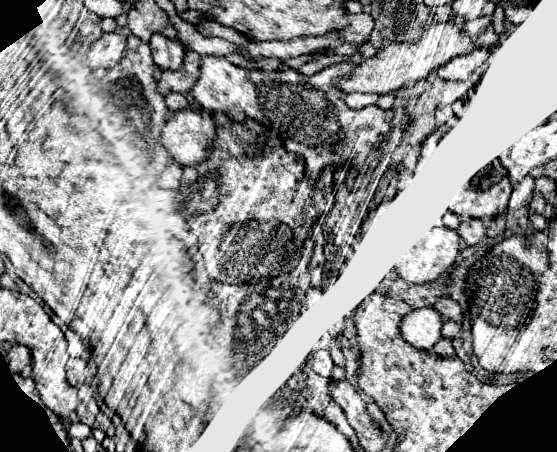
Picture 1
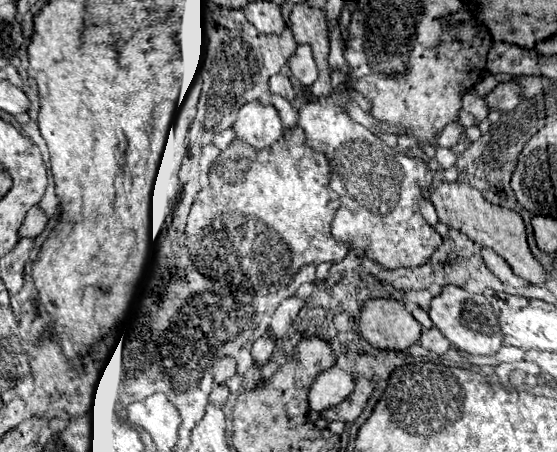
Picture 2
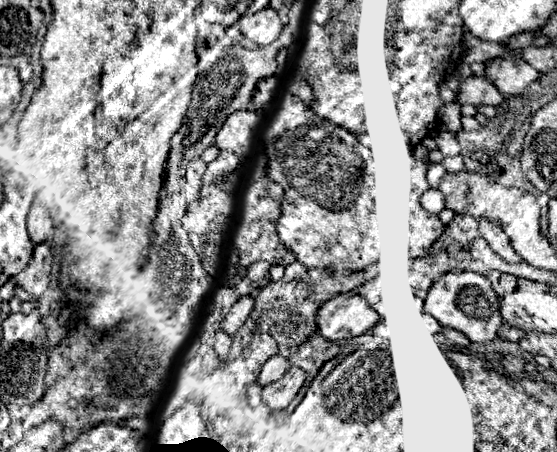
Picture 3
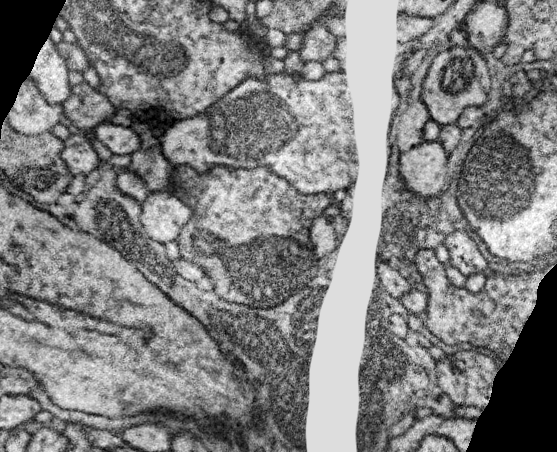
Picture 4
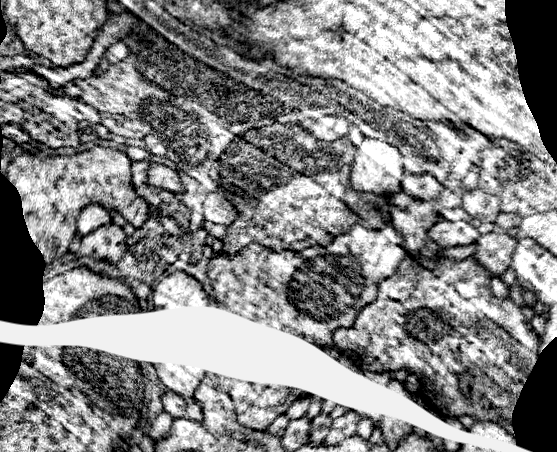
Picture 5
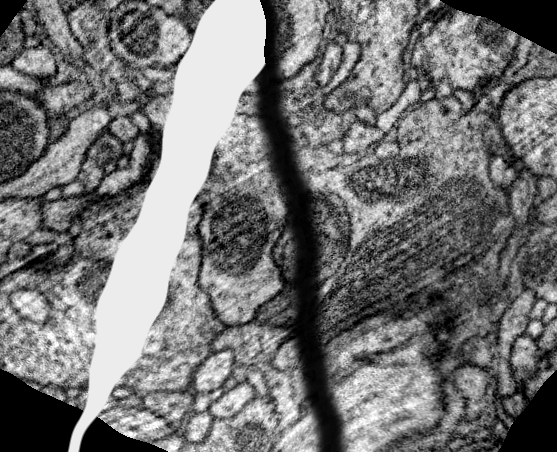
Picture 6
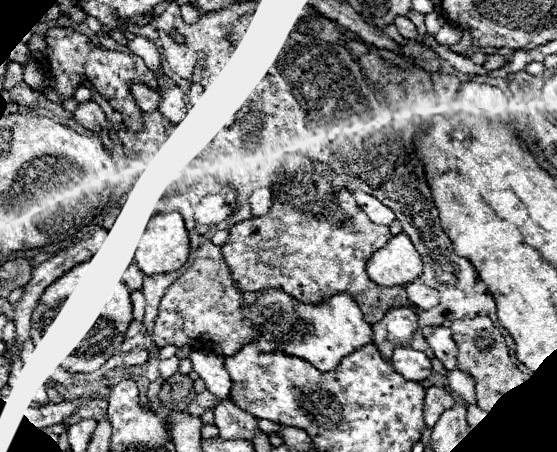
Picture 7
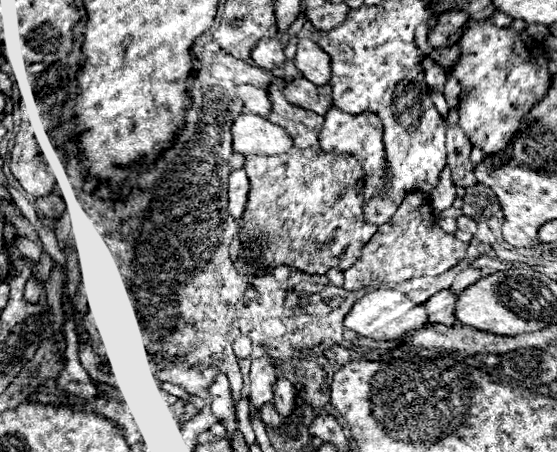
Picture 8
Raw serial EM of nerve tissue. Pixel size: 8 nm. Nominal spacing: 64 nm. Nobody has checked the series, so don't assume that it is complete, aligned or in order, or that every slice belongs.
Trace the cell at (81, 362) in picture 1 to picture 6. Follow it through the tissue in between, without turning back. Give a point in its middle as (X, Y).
(470, 379)

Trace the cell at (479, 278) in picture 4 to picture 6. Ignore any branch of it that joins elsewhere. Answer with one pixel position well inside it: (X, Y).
(351, 54)

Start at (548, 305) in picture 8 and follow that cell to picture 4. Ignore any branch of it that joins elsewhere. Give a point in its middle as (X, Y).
(460, 76)

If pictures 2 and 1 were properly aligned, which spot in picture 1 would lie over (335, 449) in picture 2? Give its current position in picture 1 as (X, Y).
(463, 373)

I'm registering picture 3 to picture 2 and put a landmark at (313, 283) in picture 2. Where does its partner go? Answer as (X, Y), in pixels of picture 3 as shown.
(265, 284)

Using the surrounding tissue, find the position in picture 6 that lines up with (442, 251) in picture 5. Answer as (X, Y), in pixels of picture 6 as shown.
(202, 358)

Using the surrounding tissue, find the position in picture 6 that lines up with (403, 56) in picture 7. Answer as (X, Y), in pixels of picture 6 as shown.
(489, 308)

